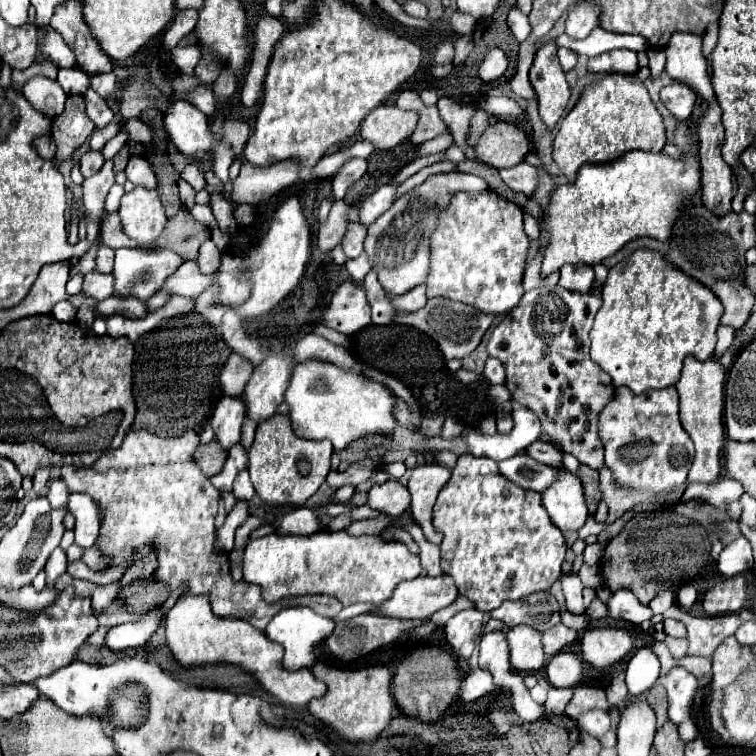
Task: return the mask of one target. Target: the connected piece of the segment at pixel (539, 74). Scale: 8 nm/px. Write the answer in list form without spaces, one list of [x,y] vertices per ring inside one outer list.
[[[545,42],[539,48],[529,70],[529,80],[537,94],[541,118],[549,128],[553,128],[563,116],[571,96],[565,72],[557,62],[557,46],[553,42]]]

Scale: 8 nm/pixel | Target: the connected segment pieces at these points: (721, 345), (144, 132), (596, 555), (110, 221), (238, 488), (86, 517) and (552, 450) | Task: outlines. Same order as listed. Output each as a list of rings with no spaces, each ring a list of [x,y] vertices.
[[[719,324],[717,326],[717,348],[715,348],[715,354],[721,354],[723,350],[727,350],[731,344],[733,344],[733,336],[735,336],[735,330],[731,326],[725,326],[725,324]]]
[[[133,118],[133,120],[125,122],[125,128],[129,130],[129,138],[135,138],[135,140],[139,140],[143,144],[151,144],[153,130],[151,130],[151,126],[147,122],[143,122],[139,118]]]
[[[595,542],[595,544],[591,544],[591,546],[587,546],[585,548],[585,552],[583,552],[583,556],[585,556],[585,564],[597,564],[597,560],[601,560],[601,554],[603,554],[603,544],[599,544],[599,542]]]
[[[113,212],[113,214],[105,214],[103,216],[103,224],[101,224],[101,242],[107,244],[107,246],[113,246],[113,248],[137,248],[139,242],[133,242],[127,234],[123,234],[121,230],[121,220],[119,220],[119,214]]]
[[[243,468],[243,470],[237,474],[237,478],[235,478],[235,482],[233,482],[233,494],[235,494],[235,498],[239,498],[239,500],[251,500],[251,496],[255,494],[255,490],[253,490],[253,486],[251,486],[251,480],[249,480],[247,468]]]
[[[70,494],[68,500],[69,511],[75,516],[75,543],[82,548],[91,548],[99,536],[101,520],[99,506],[85,494]]]
[[[543,440],[529,444],[525,448],[525,454],[539,460],[539,462],[545,462],[545,464],[555,464],[555,466],[561,464],[561,450],[557,450],[553,444],[543,442]]]

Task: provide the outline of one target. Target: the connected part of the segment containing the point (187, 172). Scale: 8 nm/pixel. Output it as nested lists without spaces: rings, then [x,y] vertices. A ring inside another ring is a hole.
[[[191,162],[191,164],[187,164],[187,166],[185,166],[185,170],[181,172],[181,178],[183,178],[185,182],[189,182],[189,184],[191,184],[197,192],[205,188],[205,178],[203,178],[203,172],[199,170],[199,166],[197,166],[195,162]]]

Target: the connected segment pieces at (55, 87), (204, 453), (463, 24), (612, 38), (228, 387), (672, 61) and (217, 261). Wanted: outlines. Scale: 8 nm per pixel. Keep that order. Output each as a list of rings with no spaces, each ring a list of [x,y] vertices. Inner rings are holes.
[[[37,76],[31,78],[23,88],[21,88],[23,96],[31,102],[31,106],[39,112],[43,112],[49,118],[55,118],[57,114],[61,114],[67,94],[61,88],[59,82],[49,80],[45,76]]]
[[[217,440],[209,442],[209,444],[203,444],[197,448],[195,452],[195,460],[197,460],[197,466],[207,474],[207,476],[215,476],[223,470],[223,464],[225,464],[225,454],[219,452],[221,450],[221,444]]]
[[[455,12],[453,18],[451,18],[451,26],[453,26],[459,34],[471,34],[473,28],[475,28],[475,18],[469,16],[469,14]]]
[[[603,28],[593,30],[587,38],[583,40],[573,40],[567,34],[561,34],[555,38],[557,46],[567,46],[579,54],[585,56],[599,56],[603,52],[609,52],[613,48],[627,48],[633,52],[641,52],[649,48],[649,42],[645,42],[645,38],[641,36],[633,36],[633,34],[615,34],[615,32],[607,32]]]
[[[231,354],[223,372],[221,372],[221,376],[219,376],[223,392],[229,394],[229,396],[243,394],[243,388],[253,374],[253,368],[255,366],[247,358],[241,358],[239,354]]]
[[[687,32],[673,34],[673,38],[665,46],[665,54],[667,54],[665,72],[673,80],[685,82],[693,90],[697,90],[707,104],[713,104],[715,92],[711,88],[709,68],[701,44],[703,40],[697,34],[687,34]]]
[[[207,240],[207,242],[201,244],[195,262],[197,262],[201,274],[213,276],[213,274],[219,272],[219,268],[221,268],[221,254],[219,254],[217,246],[213,244],[213,240]]]

